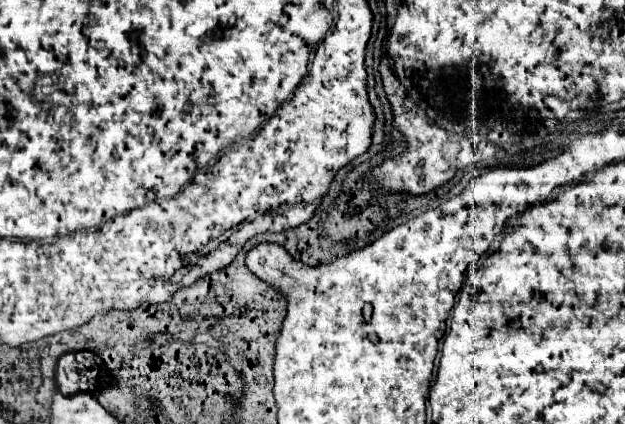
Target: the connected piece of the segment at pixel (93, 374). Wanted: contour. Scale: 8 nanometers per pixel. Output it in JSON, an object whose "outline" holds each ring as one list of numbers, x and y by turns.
{"outline":[[65,352,55,364,55,386,65,396,77,392,91,392,97,388,101,368,103,362,93,352]]}

